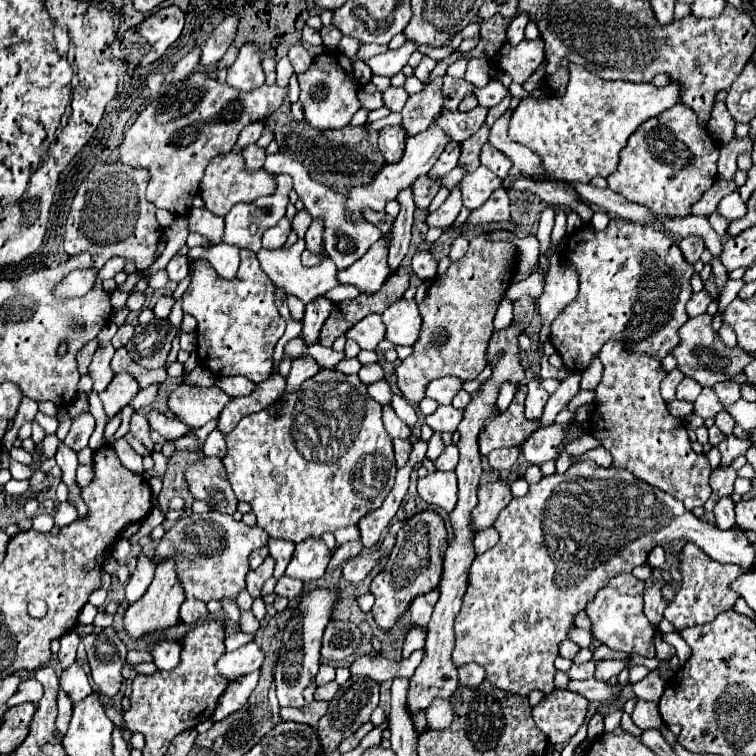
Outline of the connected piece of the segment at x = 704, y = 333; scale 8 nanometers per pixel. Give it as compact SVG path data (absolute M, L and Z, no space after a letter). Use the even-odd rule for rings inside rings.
M703 313L699 317L695 317L695 319L689 319L679 329L681 343L673 349L673 355L677 357L677 363L679 363L677 367L687 377L697 379L697 383L701 383L703 387L713 387L719 381L729 381L731 377L743 373L745 367L755 359L753 353L747 353L741 347L727 347L721 341L719 333L713 331L711 325L713 325L713 315L709 315L709 313Z

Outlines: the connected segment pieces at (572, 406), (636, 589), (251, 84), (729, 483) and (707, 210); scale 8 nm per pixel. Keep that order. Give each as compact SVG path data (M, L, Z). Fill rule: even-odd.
M579 391L571 401L569 401L569 411L575 411L579 405L583 405L583 403L591 403L595 399L595 391Z
M631 573L611 577L607 587L601 587L601 591L595 593L595 599L585 607L585 613L591 621L591 635L613 651L655 657L655 635L659 633L659 627L645 619L643 591L645 583Z
M245 43L231 67L227 67L227 83L239 91L253 91L265 83L261 69L261 51L253 43Z
M717 467L713 469L711 473L711 497L707 499L707 503L703 505L705 511L713 511L715 503L721 499L721 497L727 497L733 493L733 483L737 479L737 471L733 467Z
M717 179L717 183L701 197L701 201L699 203L695 203L693 205L693 209L691 209L691 213L695 213L695 215L705 215L705 217L709 217L715 209L717 209L717 205L719 205L719 201L725 197L725 195L729 195L729 193L733 193L733 191L737 191L737 183L731 179L731 181L725 181L725 179Z

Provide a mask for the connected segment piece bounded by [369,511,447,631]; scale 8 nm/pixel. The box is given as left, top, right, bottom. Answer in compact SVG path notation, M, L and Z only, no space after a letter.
M423 511L407 519L405 527L397 533L397 543L385 563L385 569L381 569L369 585L369 593L373 593L375 597L371 613L381 631L389 631L395 625L395 621L403 617L403 613L409 609L409 603L417 595L429 593L439 587L445 549L447 549L447 531L443 519L437 513Z

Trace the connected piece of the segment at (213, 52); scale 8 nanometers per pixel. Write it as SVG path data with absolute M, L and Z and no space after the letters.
M227 15L215 27L215 31L209 35L209 39L205 41L203 55L201 55L201 65L205 65L205 67L215 65L225 55L229 45L233 43L235 33L237 33L237 15Z

